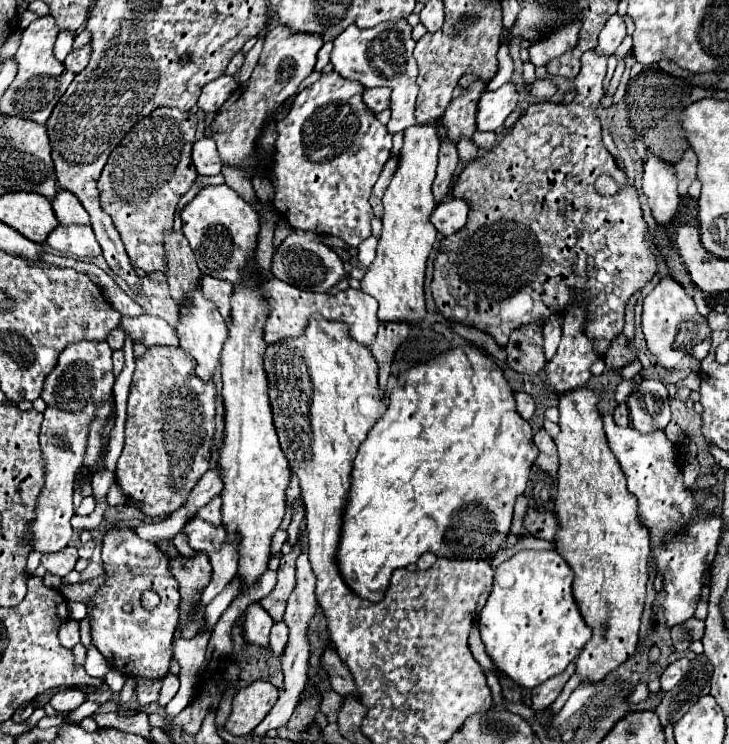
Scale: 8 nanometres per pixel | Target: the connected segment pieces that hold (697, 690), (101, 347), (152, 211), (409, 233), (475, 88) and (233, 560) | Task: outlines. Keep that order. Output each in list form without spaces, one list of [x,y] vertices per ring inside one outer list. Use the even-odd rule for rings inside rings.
[[[704,653],[696,655],[692,659],[690,671],[682,679],[682,683],[678,683],[678,687],[668,691],[662,697],[660,705],[656,707],[662,727],[678,721],[696,703],[698,697],[710,693],[710,675],[712,675],[712,671],[710,671],[710,663],[708,663],[706,655]]]
[[[78,341],[68,345],[44,381],[42,399],[46,401],[46,411],[40,431],[40,449],[46,461],[46,481],[38,495],[34,519],[26,525],[32,533],[32,539],[28,541],[32,551],[56,553],[70,543],[74,533],[70,519],[74,517],[72,493],[76,473],[86,455],[90,425],[96,417],[96,411],[110,399],[112,385],[112,349],[106,341]]]
[[[156,109],[140,119],[114,147],[98,179],[102,209],[112,217],[132,267],[140,267],[146,273],[166,271],[164,237],[172,231],[180,197],[198,175],[190,155],[196,123],[196,115],[178,109]]]
[[[416,123],[404,131],[404,145],[400,149],[398,167],[382,199],[384,215],[382,235],[378,239],[378,255],[374,263],[368,267],[360,287],[380,303],[380,321],[402,319],[408,323],[418,323],[426,315],[424,269],[438,233],[430,223],[430,213],[436,207],[430,187],[436,177],[436,161],[442,145],[438,127],[438,123]]]
[[[464,75],[460,79],[460,85],[462,85],[462,89],[468,89],[468,91],[454,97],[450,101],[450,107],[446,109],[446,113],[440,119],[440,123],[446,129],[448,139],[452,143],[458,143],[460,137],[472,139],[472,135],[476,131],[476,117],[474,117],[476,103],[480,99],[482,89],[486,87],[486,83],[482,83],[480,79],[474,79],[474,75]]]
[[[198,517],[190,519],[182,531],[186,533],[192,549],[206,551],[210,555],[212,579],[204,589],[202,603],[200,603],[200,605],[208,605],[236,575],[238,569],[236,543],[226,539],[226,531],[222,525],[214,527]]]

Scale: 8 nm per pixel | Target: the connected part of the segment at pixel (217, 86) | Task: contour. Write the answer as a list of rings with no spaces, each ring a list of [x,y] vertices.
[[[222,75],[222,77],[210,81],[208,85],[202,87],[202,93],[198,97],[198,107],[206,113],[208,111],[216,113],[236,87],[238,87],[238,81],[236,81],[236,77],[230,77],[230,75]]]

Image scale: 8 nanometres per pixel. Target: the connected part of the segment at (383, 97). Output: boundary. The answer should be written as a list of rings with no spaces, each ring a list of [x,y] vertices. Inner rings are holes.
[[[374,87],[374,89],[364,89],[364,103],[370,107],[370,111],[380,113],[390,105],[390,87]]]

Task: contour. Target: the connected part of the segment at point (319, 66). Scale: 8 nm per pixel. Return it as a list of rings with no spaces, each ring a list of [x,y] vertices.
[[[324,43],[322,49],[318,51],[318,61],[316,61],[316,71],[322,71],[328,63],[330,63],[330,51],[332,51],[332,43]]]

